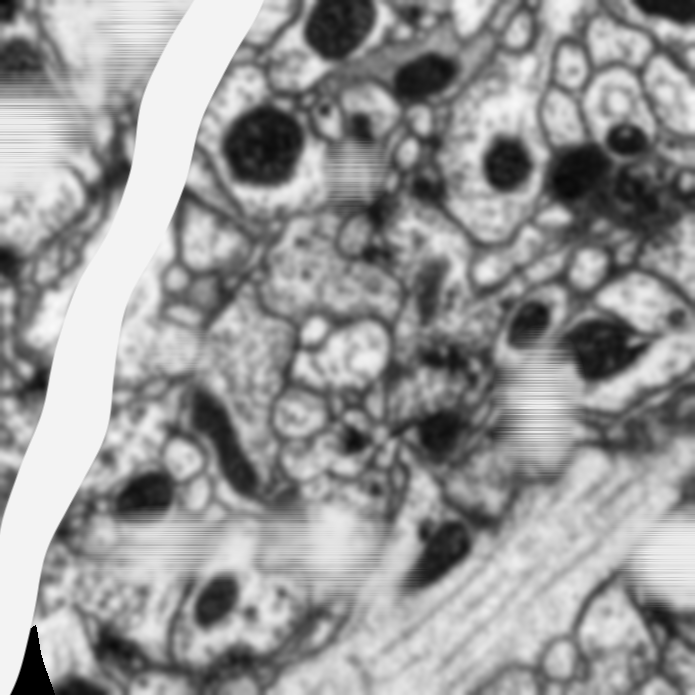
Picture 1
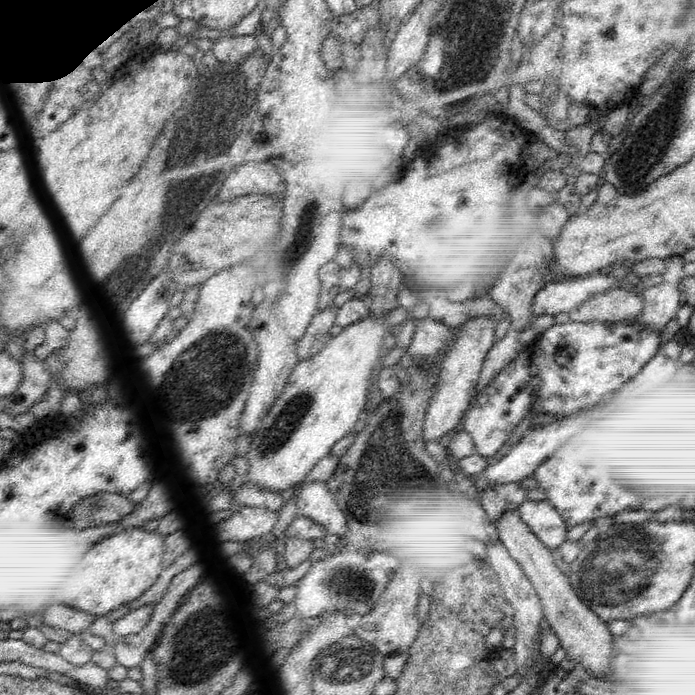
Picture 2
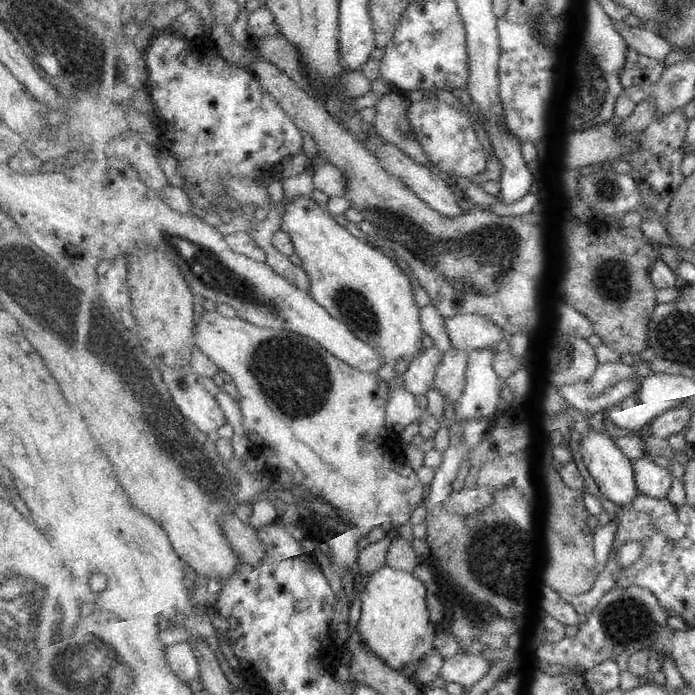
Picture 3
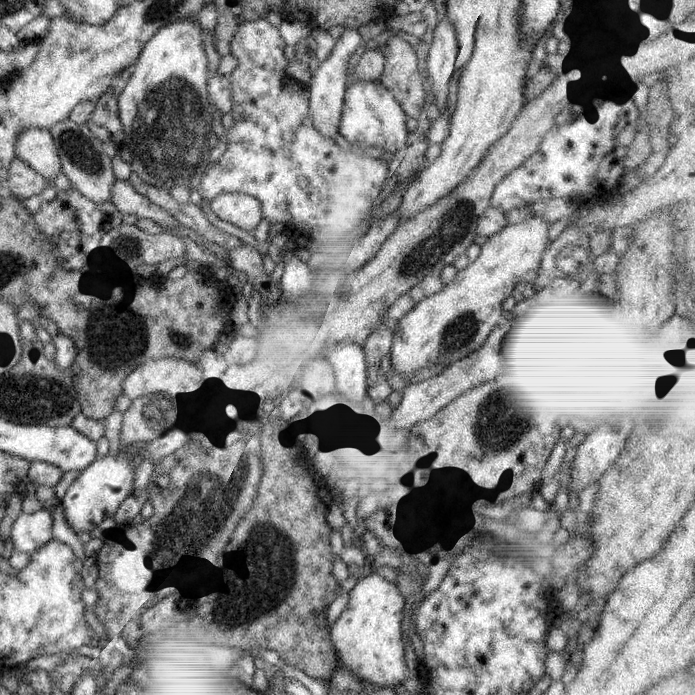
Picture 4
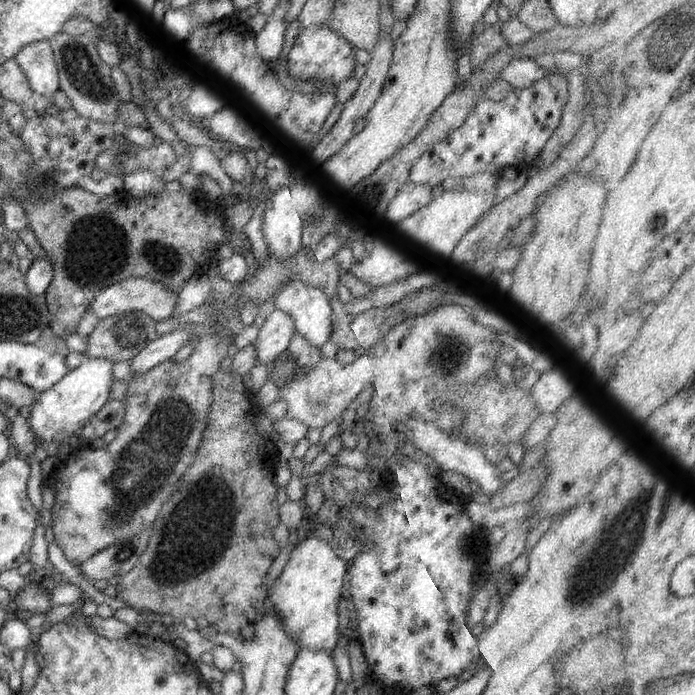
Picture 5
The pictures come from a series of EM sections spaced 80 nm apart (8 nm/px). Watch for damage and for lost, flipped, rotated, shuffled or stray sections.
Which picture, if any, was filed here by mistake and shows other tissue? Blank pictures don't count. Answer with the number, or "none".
1

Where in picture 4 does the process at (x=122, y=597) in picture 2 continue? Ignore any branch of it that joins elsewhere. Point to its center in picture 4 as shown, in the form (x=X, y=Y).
(x=368, y=636)

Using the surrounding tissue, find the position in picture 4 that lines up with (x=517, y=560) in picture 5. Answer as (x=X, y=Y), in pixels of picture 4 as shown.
(x=594, y=613)

